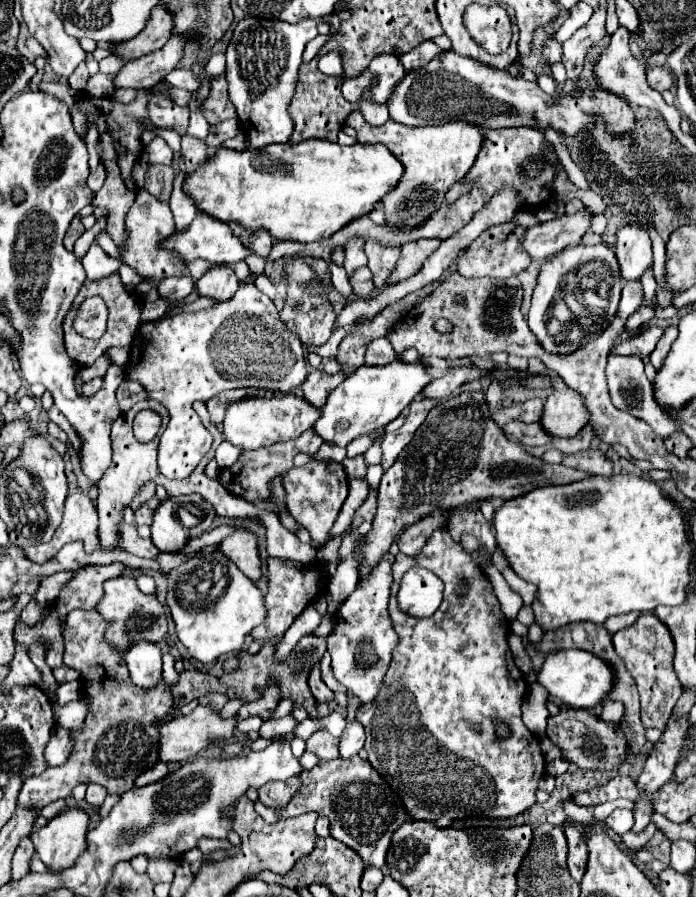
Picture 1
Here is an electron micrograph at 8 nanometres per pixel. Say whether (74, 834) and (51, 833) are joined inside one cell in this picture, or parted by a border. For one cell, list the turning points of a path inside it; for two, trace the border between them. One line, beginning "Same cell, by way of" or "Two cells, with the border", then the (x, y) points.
Same cell, by way of (67, 828)

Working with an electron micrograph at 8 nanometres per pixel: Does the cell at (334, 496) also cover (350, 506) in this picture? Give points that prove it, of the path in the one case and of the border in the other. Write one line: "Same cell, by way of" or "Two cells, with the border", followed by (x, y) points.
Two cells, with the border (333, 539), (330, 532), (334, 522), (338, 519), (342, 505), (348, 497), (349, 479)

